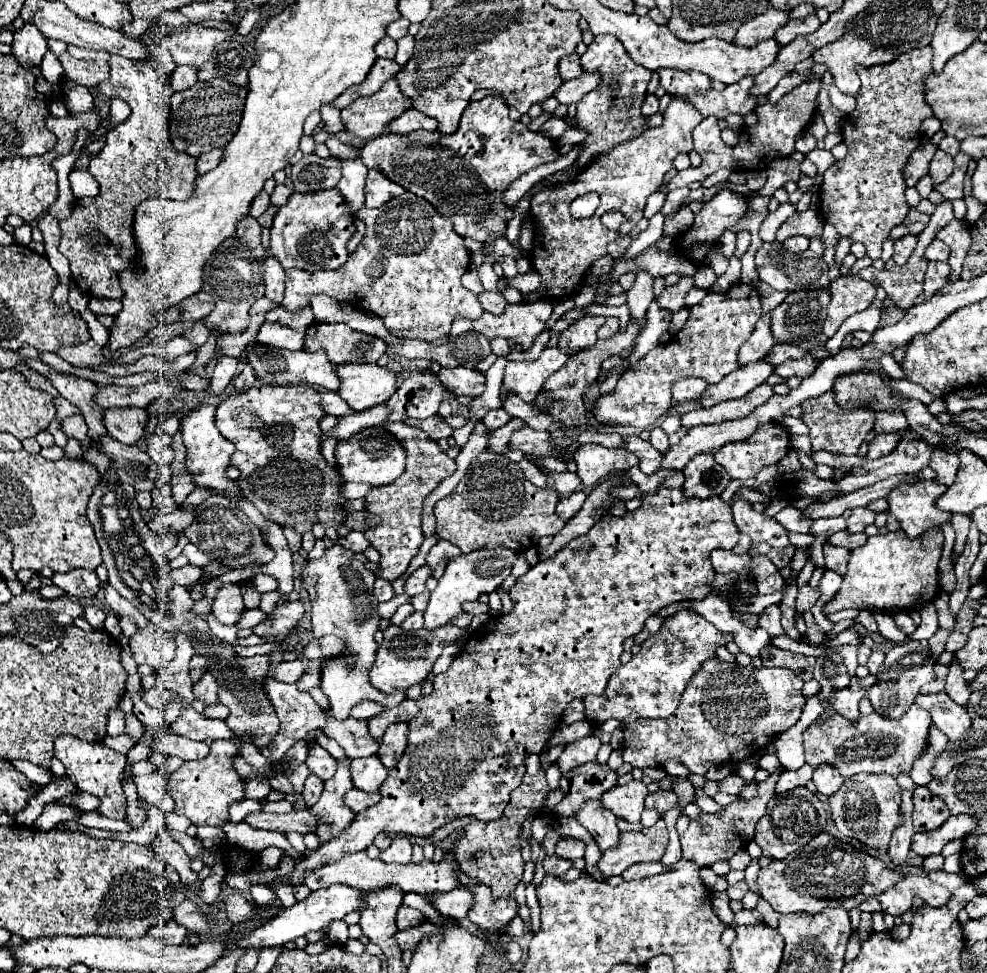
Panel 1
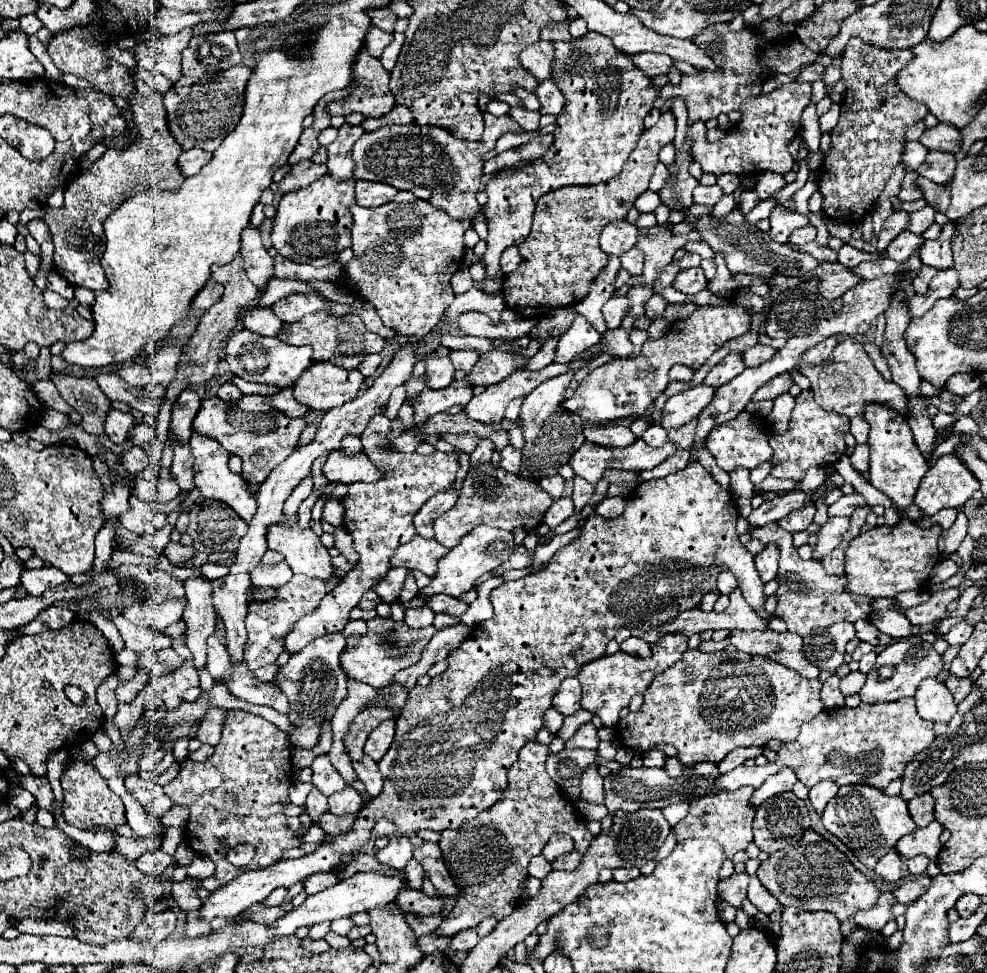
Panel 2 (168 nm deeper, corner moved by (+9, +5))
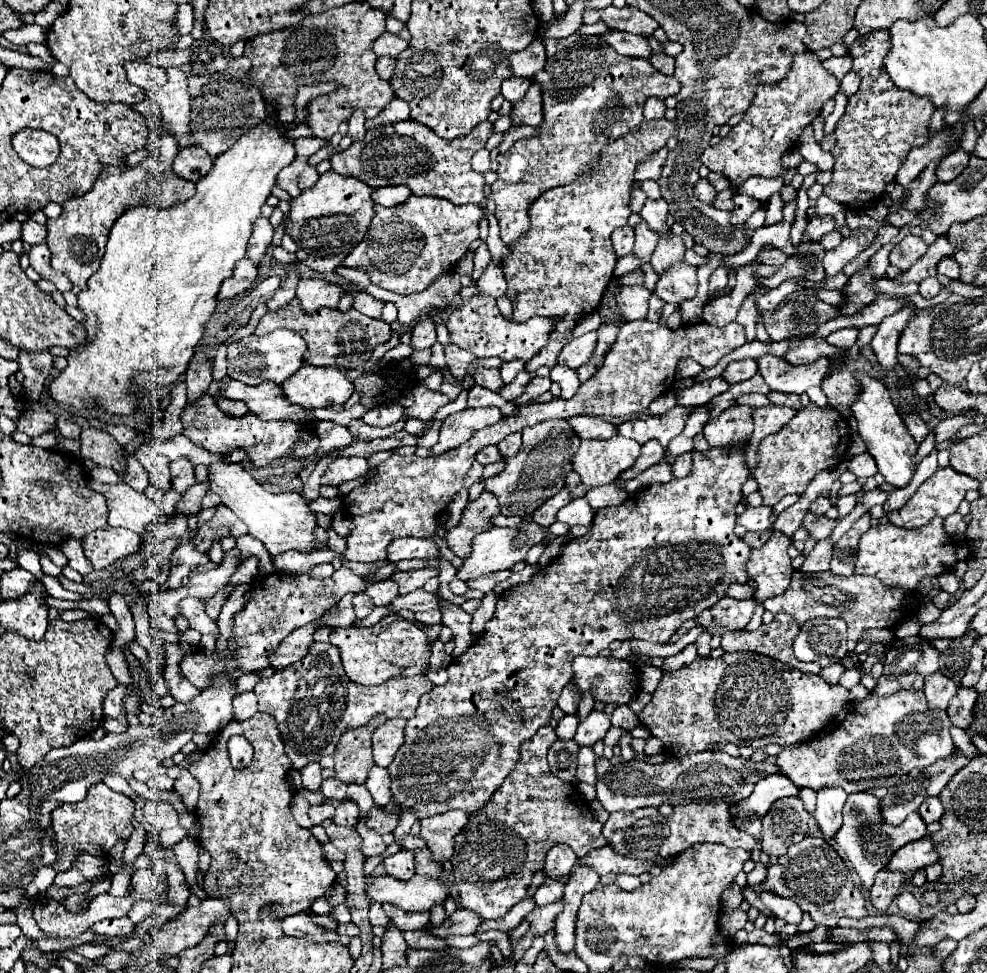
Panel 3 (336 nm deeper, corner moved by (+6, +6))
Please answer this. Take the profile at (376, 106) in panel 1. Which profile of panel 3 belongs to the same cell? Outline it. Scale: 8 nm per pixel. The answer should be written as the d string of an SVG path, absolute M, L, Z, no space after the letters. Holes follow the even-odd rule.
M365 2L305 16L297 26L247 40L245 56L253 64L251 82L261 90L267 104L277 104L277 118L281 122L291 122L295 118L293 100L299 84L307 84L307 78L311 78L311 82L339 82L335 92L319 96L309 104L307 124L313 128L313 136L329 140L337 132L337 126L349 120L355 110L385 108L395 98L391 84L381 80L375 72L377 56L371 46L381 32L385 32L385 14Z

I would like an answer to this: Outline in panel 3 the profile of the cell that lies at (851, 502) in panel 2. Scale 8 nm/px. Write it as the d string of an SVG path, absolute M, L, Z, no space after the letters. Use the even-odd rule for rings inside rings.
M871 490L871 492L865 492L863 494L863 500L861 504L865 506L865 510L877 506L877 504L883 504L887 500L887 492L881 492L881 490Z

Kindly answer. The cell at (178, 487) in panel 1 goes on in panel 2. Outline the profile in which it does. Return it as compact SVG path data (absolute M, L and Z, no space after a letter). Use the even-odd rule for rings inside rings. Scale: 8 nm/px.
M184 389L180 393L180 397L174 403L172 409L172 421L170 421L170 431L180 439L180 441L188 441L188 437L192 435L192 417L196 417L198 407L200 407L202 399L194 389Z

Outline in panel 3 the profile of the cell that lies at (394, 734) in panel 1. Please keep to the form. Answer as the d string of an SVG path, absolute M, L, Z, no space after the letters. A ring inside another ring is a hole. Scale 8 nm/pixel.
M387 720L373 732L373 760L377 766L387 768L403 744L403 728L407 720Z

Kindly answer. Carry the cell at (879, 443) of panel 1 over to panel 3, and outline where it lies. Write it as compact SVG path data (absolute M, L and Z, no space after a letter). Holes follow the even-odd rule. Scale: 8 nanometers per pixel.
M863 452L855 458L849 460L849 466L847 466L857 478L869 478L869 476L875 476L877 474L877 466L875 466L875 460L869 452Z

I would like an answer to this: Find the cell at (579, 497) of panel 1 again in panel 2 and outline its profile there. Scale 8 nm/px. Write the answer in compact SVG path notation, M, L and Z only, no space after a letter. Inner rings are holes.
M562 497L562 499L558 499L558 501L554 501L554 503L550 505L548 513L544 515L544 523L546 523L550 529L554 529L554 527L558 527L560 523L564 523L568 517L572 517L572 513L574 513L574 503L572 503L572 499Z

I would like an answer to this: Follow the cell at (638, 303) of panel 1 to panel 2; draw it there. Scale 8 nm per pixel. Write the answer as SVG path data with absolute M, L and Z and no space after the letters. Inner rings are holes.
M632 247L628 253L624 253L622 257L622 267L630 273L630 275L642 275L642 265L644 265L644 253L638 247Z

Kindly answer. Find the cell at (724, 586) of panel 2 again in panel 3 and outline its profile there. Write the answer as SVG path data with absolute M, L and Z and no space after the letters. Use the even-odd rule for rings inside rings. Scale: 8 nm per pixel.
M731 584L727 588L727 596L737 600L747 600L747 598L753 598L753 588L749 584Z

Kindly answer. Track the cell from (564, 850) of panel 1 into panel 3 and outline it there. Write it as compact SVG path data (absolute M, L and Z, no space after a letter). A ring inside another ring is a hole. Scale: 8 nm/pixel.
M557 844L555 848L551 848L551 852L547 852L543 870L547 876L571 874L571 868L575 866L575 862L577 862L575 852L571 852L571 848L567 848L567 844Z

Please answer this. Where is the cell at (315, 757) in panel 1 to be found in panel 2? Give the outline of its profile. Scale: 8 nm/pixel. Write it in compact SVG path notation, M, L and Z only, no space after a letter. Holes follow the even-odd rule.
M320 755L314 759L312 763L312 771L314 771L314 777L312 777L312 783L318 787L318 791L326 797L338 793L340 789L346 787L344 779L340 777L340 773L332 767L328 755Z

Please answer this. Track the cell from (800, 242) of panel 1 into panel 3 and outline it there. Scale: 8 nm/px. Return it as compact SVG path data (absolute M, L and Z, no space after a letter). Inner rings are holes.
M811 218L807 228L805 228L805 236L809 236L809 240L819 240L823 234L831 232L835 228L831 218Z

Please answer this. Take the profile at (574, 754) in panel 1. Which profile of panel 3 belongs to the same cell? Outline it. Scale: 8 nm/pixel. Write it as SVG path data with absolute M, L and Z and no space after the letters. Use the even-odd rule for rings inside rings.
M593 710L587 720L583 720L577 728L577 734L575 734L575 742L581 744L581 746L593 746L597 740L603 740L605 732L609 730L611 726L611 720L609 716L605 716L603 712L597 712Z

